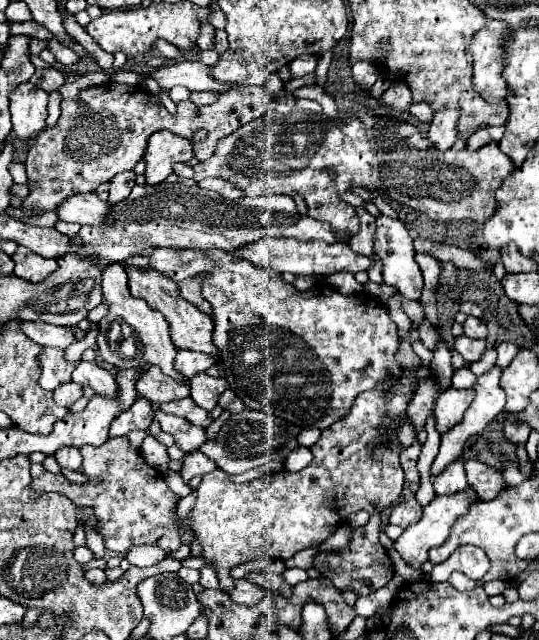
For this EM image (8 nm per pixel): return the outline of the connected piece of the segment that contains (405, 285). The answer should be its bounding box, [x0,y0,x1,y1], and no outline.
[374,214,422,300]

